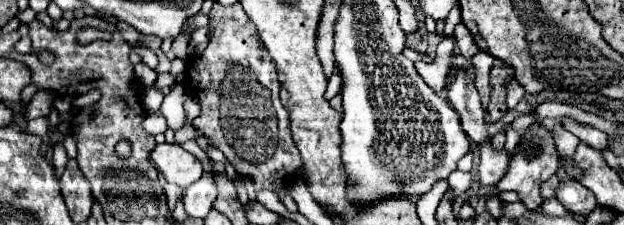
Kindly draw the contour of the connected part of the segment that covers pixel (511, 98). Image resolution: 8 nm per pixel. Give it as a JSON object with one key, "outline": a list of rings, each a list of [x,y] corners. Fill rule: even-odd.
{"outline":[[[516,78],[508,83],[508,91],[506,93],[508,93],[508,109],[514,109],[518,105],[518,101],[526,94],[525,89],[518,85]]]}

